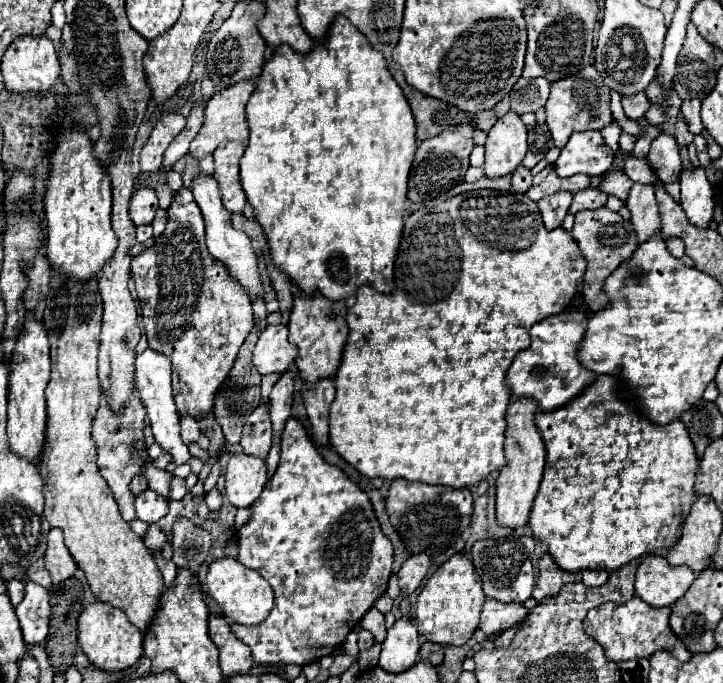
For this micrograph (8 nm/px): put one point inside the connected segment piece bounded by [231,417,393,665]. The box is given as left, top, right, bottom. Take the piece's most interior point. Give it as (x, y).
(313, 534)

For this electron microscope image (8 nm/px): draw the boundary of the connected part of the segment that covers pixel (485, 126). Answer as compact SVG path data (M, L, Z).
M485 110L475 115L476 127L485 133L488 133L498 118L493 110Z

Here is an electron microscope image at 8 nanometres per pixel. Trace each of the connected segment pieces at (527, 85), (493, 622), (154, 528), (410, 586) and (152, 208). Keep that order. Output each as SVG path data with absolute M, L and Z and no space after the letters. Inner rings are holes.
M519 79L511 91L511 109L519 115L527 111L537 111L545 107L549 97L549 81L547 79Z
M487 599L481 611L481 623L479 629L487 633L489 637L503 633L511 627L515 627L519 621L523 621L529 615L523 603L501 603L495 599Z
M153 523L153 525L149 525L149 529L145 531L143 541L145 541L145 545L147 545L147 547L151 547L151 549L161 549L161 547L163 547L163 543L167 541L167 535L159 529L159 525L157 525L157 523Z
M419 553L419 555L409 557L397 573L401 593L411 595L423 583L429 567L431 567L431 557L427 553Z
M139 187L131 199L129 215L135 225L149 225L157 211L157 195L149 187Z

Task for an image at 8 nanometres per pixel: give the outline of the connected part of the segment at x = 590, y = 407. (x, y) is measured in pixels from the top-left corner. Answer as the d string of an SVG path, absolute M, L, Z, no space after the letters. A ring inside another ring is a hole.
M601 375L601 377L595 379L595 383L591 387L587 387L587 393L575 397L575 401L571 401L563 407L557 407L555 411L537 411L537 415L535 415L537 429L543 437L543 443L545 443L545 449L547 449L547 463L545 463L545 475L543 475L539 493L537 493L533 507L531 507L529 525L531 525L533 537L539 539L547 547L547 551L551 553L555 563L559 567L563 567L565 571L605 569L605 571L611 573L611 571L631 563L633 559L649 555L653 551L661 549L661 547L673 547L681 537L683 521L687 519L691 505L693 505L693 481L695 481L695 473L697 473L697 455L695 455L695 449L691 447L691 439L687 435L687 429L683 427L683 423L679 419L675 419L669 425L653 423L643 413L639 413L633 403L629 403L625 397L622 397L619 389L621 387L617 377Z

